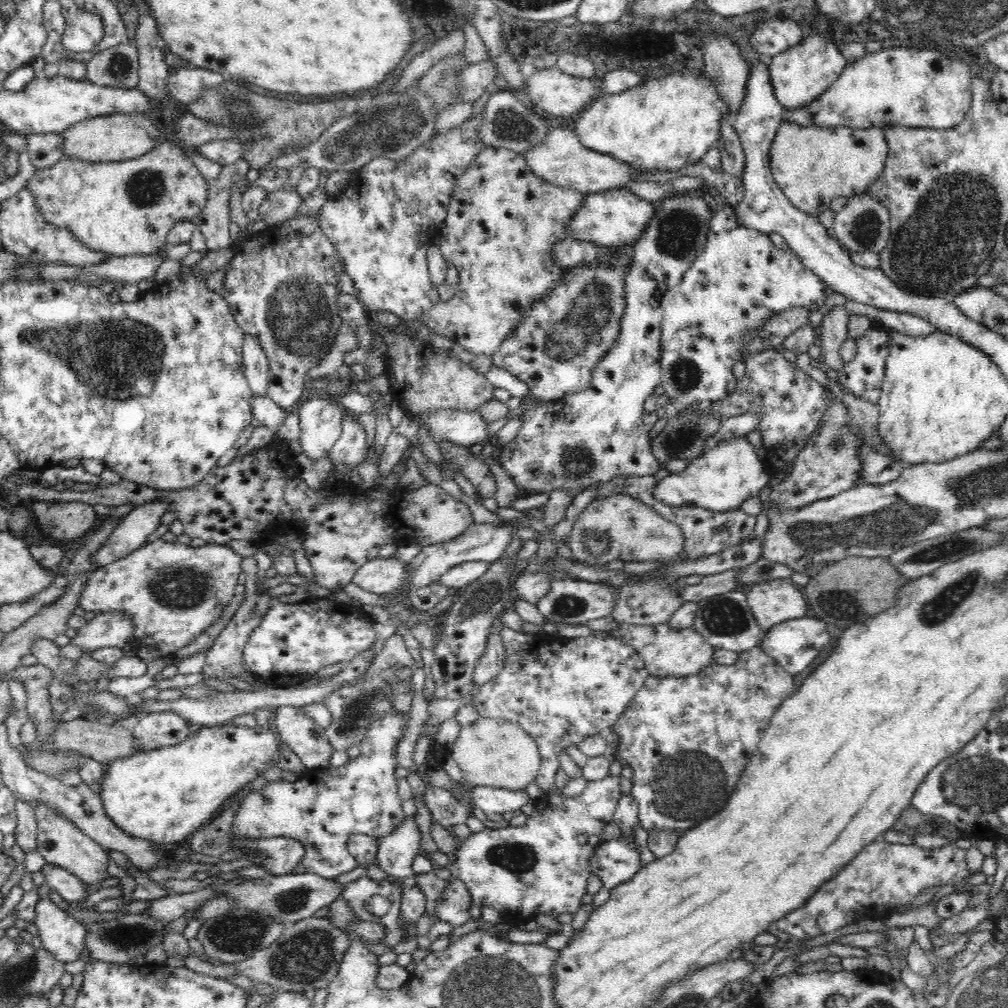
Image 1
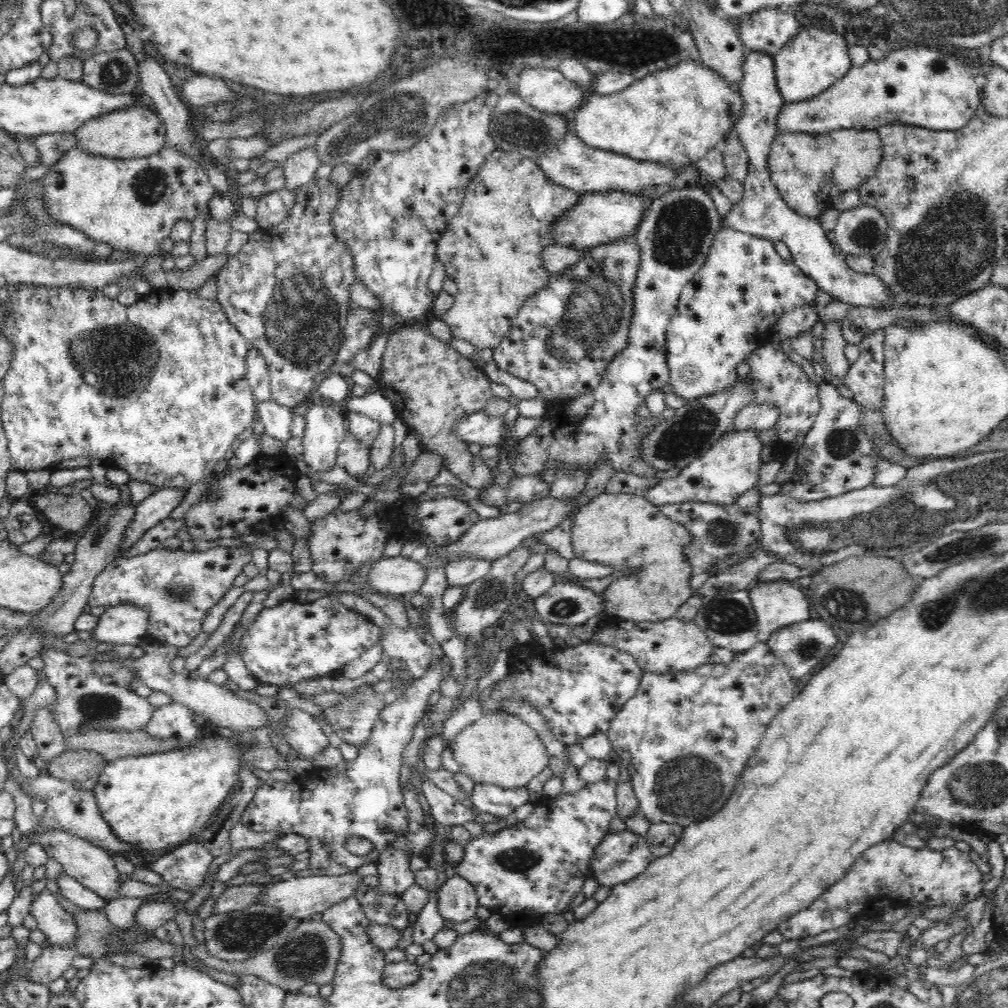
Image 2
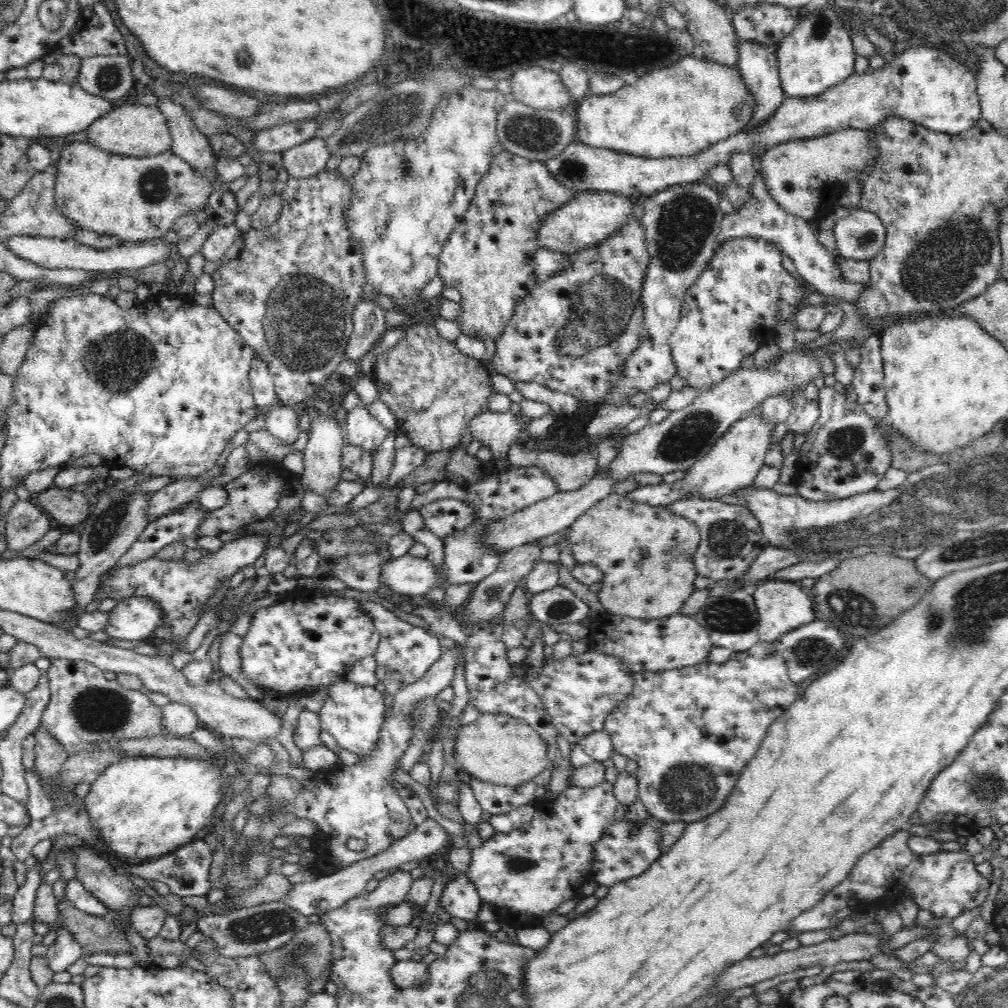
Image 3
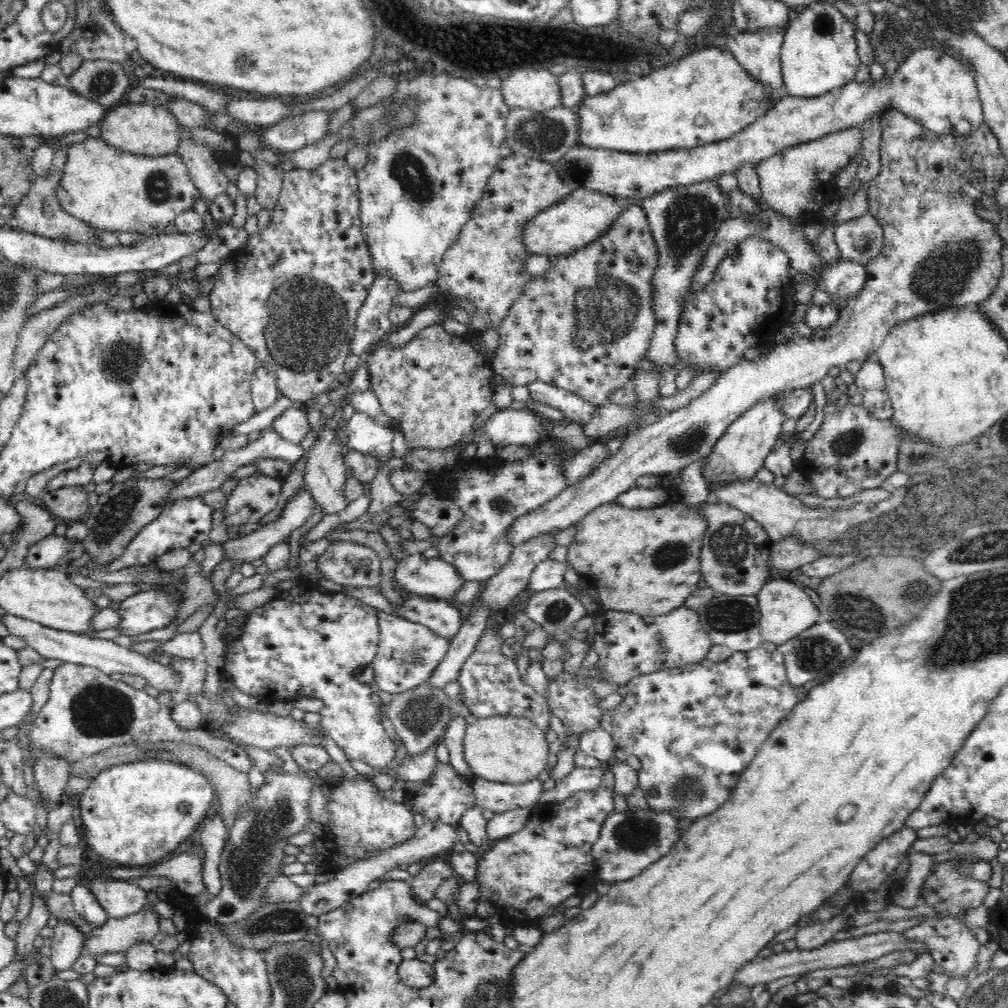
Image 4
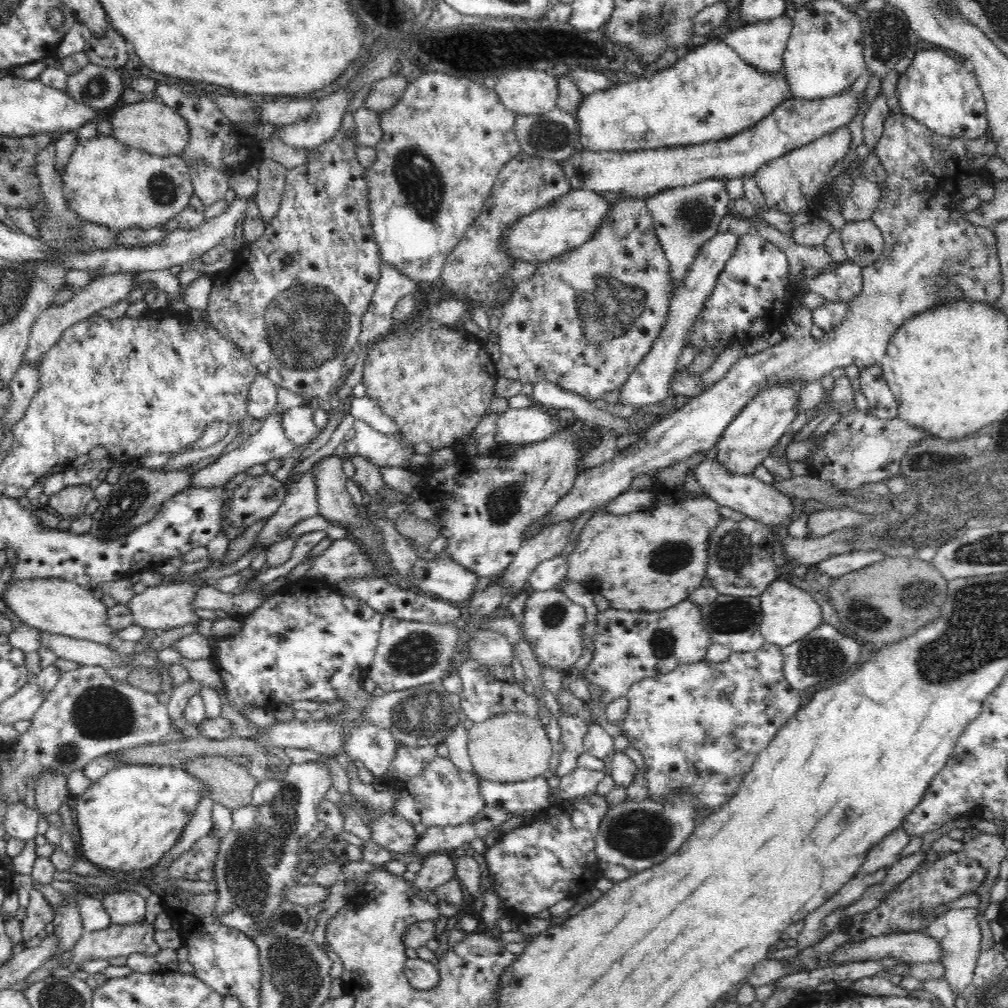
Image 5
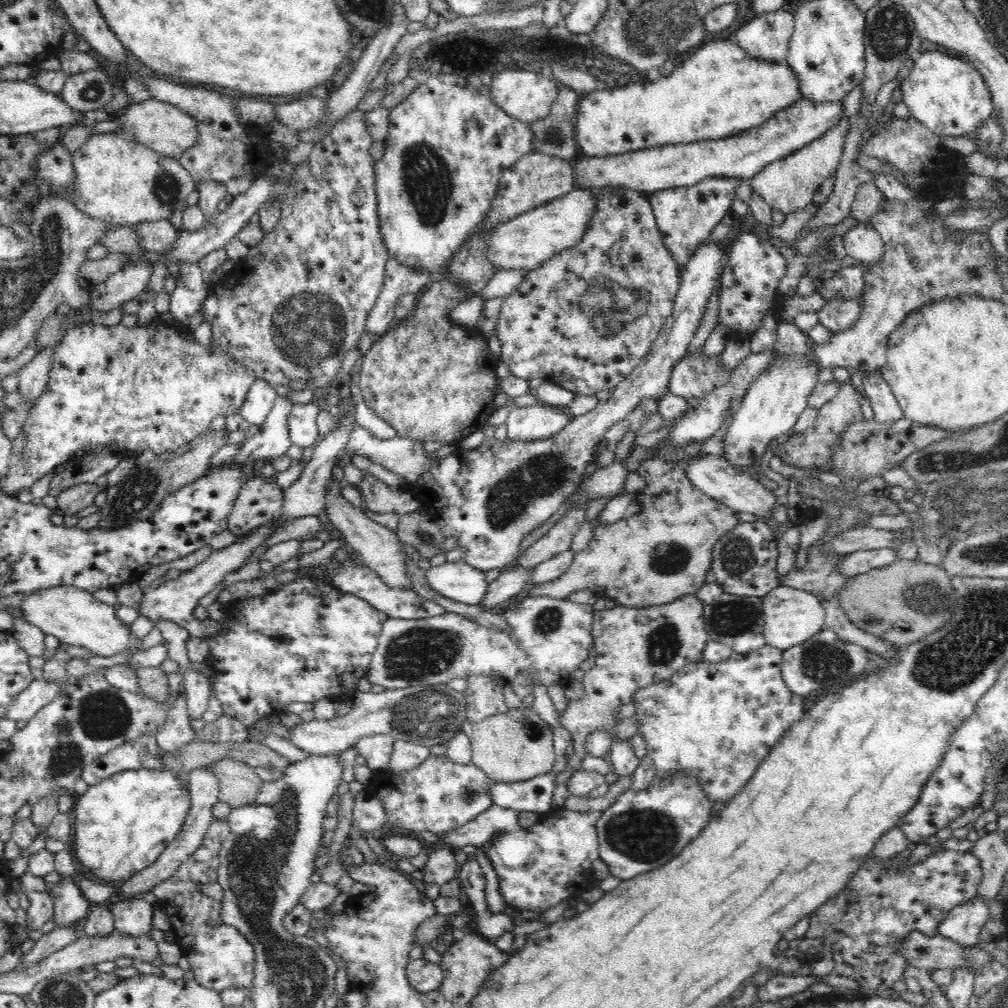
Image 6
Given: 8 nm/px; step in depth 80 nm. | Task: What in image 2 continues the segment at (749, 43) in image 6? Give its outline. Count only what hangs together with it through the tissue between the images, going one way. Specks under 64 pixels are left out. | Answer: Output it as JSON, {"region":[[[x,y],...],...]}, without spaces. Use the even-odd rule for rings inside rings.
{"region":[[[746,48],[742,65],[743,79],[739,84],[739,91],[744,99],[742,118],[734,124],[738,131],[744,149],[749,157],[748,179],[744,182],[744,196],[730,213],[723,218],[724,227],[753,234],[770,242],[784,242],[788,246],[795,265],[824,292],[833,298],[853,306],[872,306],[874,308],[893,308],[903,306],[899,304],[880,278],[872,273],[860,274],[847,265],[842,251],[834,249],[819,220],[800,216],[792,211],[779,195],[776,185],[772,183],[768,171],[768,154],[773,140],[778,136],[776,121],[783,108],[784,97],[778,91],[776,73],[774,73],[773,55],[764,51]]]}

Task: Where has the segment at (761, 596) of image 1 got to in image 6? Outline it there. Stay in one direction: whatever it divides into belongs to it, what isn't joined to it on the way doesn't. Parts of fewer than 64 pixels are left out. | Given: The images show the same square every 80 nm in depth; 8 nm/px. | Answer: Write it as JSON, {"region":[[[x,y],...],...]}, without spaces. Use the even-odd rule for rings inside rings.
{"region":[[[781,584],[772,588],[763,598],[763,637],[765,643],[780,651],[807,643],[816,634],[823,632],[826,609],[820,599],[810,592],[796,590]]]}

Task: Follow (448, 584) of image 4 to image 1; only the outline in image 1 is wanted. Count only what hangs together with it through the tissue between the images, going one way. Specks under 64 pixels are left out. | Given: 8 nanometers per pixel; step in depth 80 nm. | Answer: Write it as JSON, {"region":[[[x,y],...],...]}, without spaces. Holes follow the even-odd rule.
{"region":[[[378,558],[370,560],[358,568],[352,582],[374,594],[392,594],[402,588],[408,580],[408,563],[398,558]]]}

